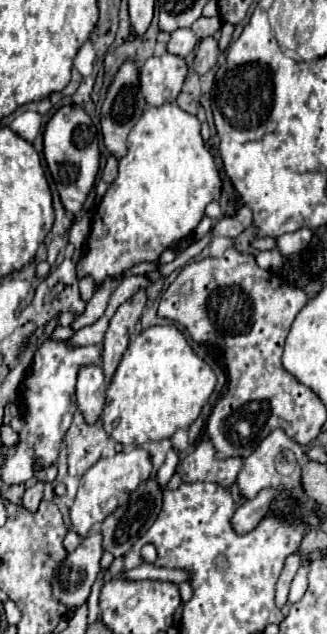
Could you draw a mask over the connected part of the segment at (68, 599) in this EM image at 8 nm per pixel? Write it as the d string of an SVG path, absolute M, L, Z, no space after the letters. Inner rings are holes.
M90 532L82 544L70 552L60 566L56 566L50 588L52 598L62 602L68 608L76 608L86 602L90 586L100 574L100 556L102 556L102 534Z

